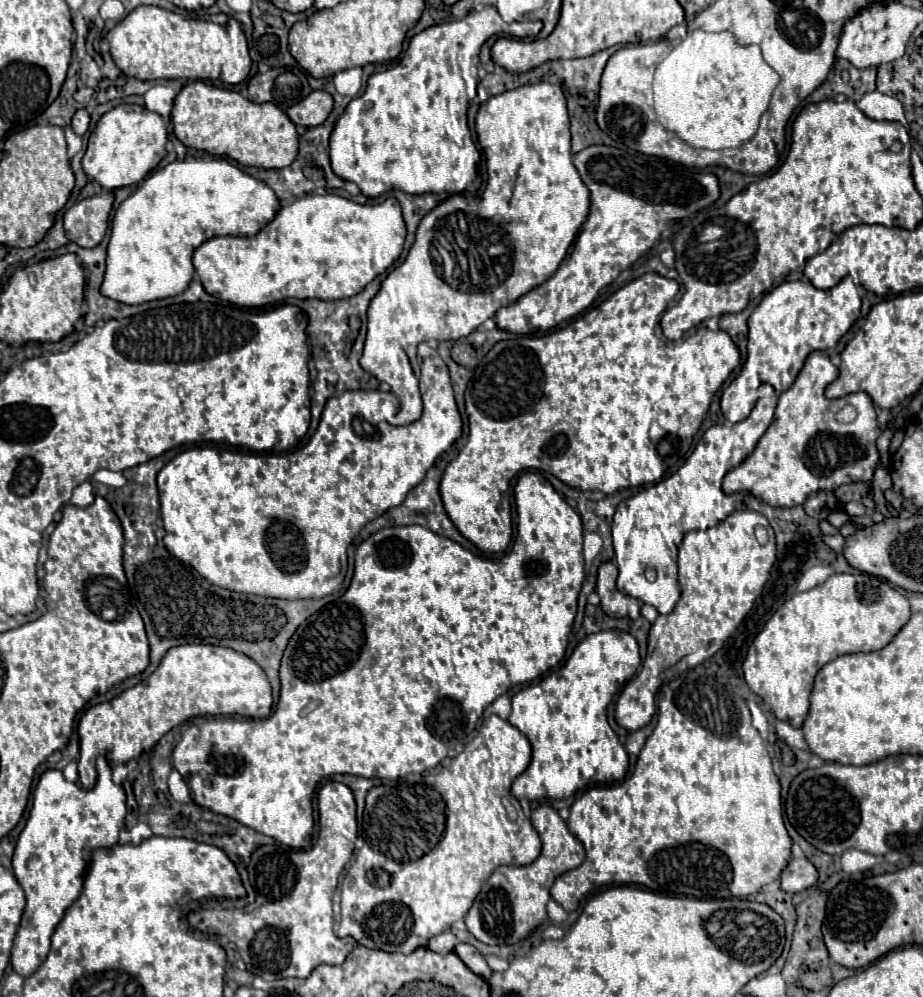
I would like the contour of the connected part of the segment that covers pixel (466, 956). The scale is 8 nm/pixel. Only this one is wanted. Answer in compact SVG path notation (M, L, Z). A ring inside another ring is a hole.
M456 944L456 946L454 946L454 952L460 956L460 960L462 960L474 974L482 976L484 980L490 978L490 974L492 974L490 966L486 964L484 956L482 956L472 944Z

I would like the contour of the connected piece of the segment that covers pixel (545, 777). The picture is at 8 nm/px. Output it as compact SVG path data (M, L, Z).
M622 630L588 634L566 660L566 664L516 692L508 722L532 744L530 766L514 778L512 796L542 800L568 798L574 792L608 782L620 782L628 770L628 752L610 728L606 708L614 694L636 674L640 666L638 642Z

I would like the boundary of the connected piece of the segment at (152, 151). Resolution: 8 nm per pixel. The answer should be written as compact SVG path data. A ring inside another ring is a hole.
M120 104L106 112L94 128L82 160L84 172L104 190L142 182L166 156L168 132L160 114L154 114L138 104Z

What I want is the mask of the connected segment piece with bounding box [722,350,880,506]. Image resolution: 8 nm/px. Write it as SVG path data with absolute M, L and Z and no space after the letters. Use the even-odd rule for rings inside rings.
M816 350L816 352L808 354L794 384L786 392L780 394L774 420L772 420L770 428L766 430L766 434L756 444L754 452L740 466L736 466L734 470L730 470L724 476L722 490L726 494L746 490L746 492L762 498L770 506L798 506L798 504L804 504L810 490L834 490L842 484L852 484L852 482L870 484L872 482L876 464L880 460L880 454L876 448L876 440L880 436L880 428L876 422L876 406L866 392L854 392L844 398L828 400L824 396L824 390L826 390L828 382L832 382L836 378L838 378L838 368L830 362L830 358L824 352ZM846 404L852 404L858 410L858 416L850 424L840 424L834 418L834 412L842 410Z

